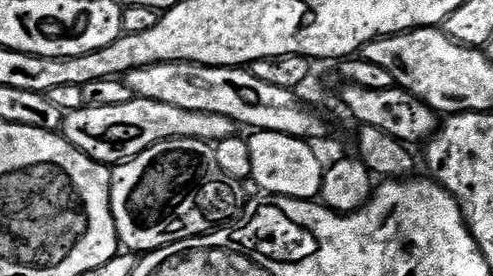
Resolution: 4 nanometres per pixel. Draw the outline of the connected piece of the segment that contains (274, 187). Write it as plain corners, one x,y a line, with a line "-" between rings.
255,130
249,135
248,141
250,143
250,155
252,156
252,172
250,176
260,184
262,194
279,194
289,198
304,198
307,200
317,199
321,195
324,162
318,159
317,152
310,147
313,145
307,139
284,136
280,132

